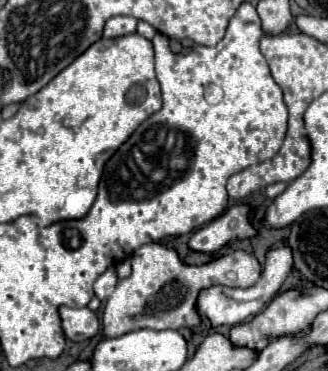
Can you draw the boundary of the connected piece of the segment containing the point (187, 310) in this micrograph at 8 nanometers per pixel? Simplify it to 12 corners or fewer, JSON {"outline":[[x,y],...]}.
{"outline":[[143,244],[101,316],[105,338],[201,326],[197,296],[249,288],[257,258],[235,250],[189,266]]}

